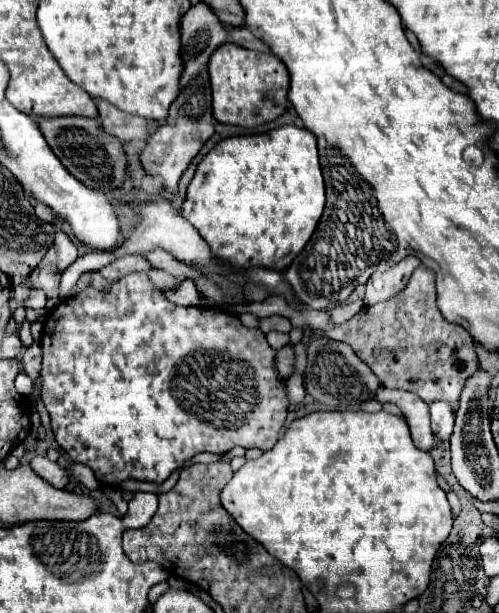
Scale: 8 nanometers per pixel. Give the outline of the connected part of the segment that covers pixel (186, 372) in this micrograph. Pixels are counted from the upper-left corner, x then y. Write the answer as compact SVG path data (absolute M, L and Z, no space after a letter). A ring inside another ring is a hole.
M129 273L129 275L113 281L107 291L99 291L89 285L75 297L61 301L45 319L45 333L41 337L41 349L43 349L41 399L43 399L45 409L51 415L51 427L53 427L55 439L57 439L59 447L71 457L71 461L91 467L95 477L107 487L119 487L123 481L129 481L129 479L163 483L165 479L169 479L169 475L173 471L177 471L179 467L183 467L183 463L187 463L191 457L195 457L197 453L203 453L203 451L223 453L223 451L233 449L235 445L241 445L245 449L259 447L259 449L267 451L277 443L277 433L285 423L289 403L285 397L285 385L273 369L275 349L267 343L265 333L261 329L243 327L235 315L229 315L219 309L173 305L159 289L153 287L153 283L149 281L149 277L145 273ZM153 335L157 335L157 339L159 339L159 349L157 349L157 357L153 361L153 369L149 371L149 359L145 357L145 349L151 343ZM139 349L141 349L141 353L137 357L133 357L135 351L139 351ZM137 367L141 367L141 369L147 367L147 373L141 371L143 373L141 375L139 371L135 371Z

